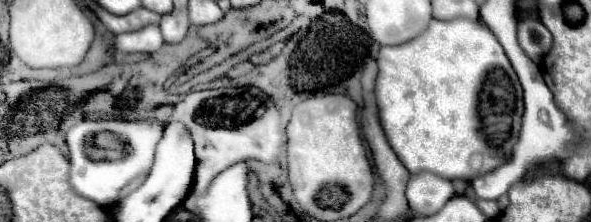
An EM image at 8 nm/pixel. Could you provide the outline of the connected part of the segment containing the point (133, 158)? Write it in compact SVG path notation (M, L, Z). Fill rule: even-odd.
M82 121L66 133L70 175L68 183L72 189L102 205L114 205L118 191L128 185L134 177L148 173L154 161L154 149L160 141L164 125L158 121ZM106 155L122 155L120 159L104 159Z

